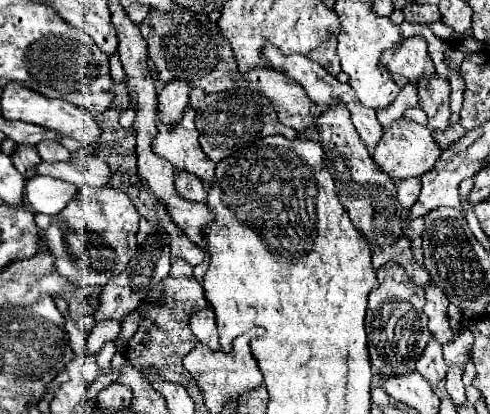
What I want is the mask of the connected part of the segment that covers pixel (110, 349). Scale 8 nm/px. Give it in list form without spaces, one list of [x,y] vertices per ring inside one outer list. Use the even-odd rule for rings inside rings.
[[[106,342],[100,349],[99,353],[95,355],[95,359],[97,359],[97,365],[99,365],[99,367],[105,367],[105,365],[109,365],[109,363],[111,363],[111,357],[114,357],[115,353],[117,352],[118,350],[114,342]]]

